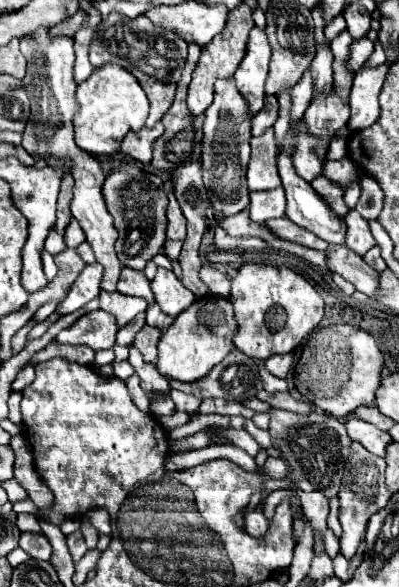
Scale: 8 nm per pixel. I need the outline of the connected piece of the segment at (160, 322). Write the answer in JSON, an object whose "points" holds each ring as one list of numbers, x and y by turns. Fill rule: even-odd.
{"points":[[156,302,148,306,148,310,146,310,146,324,156,326,160,330,166,330,172,322,174,322,174,318,170,318,168,314,164,314]]}

